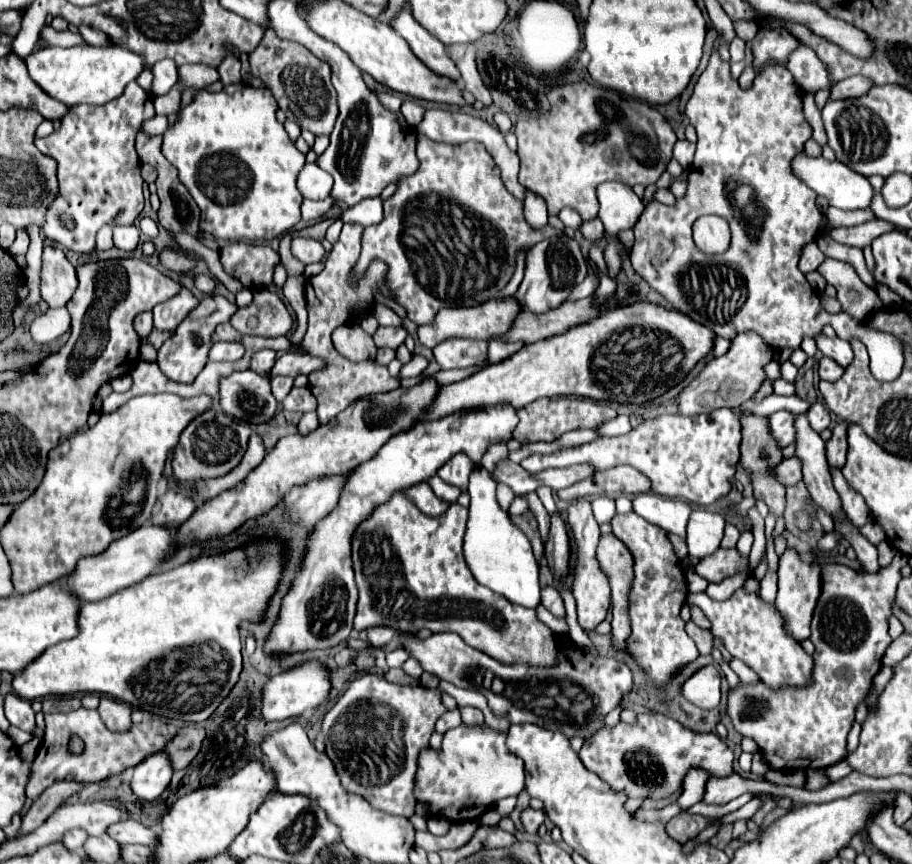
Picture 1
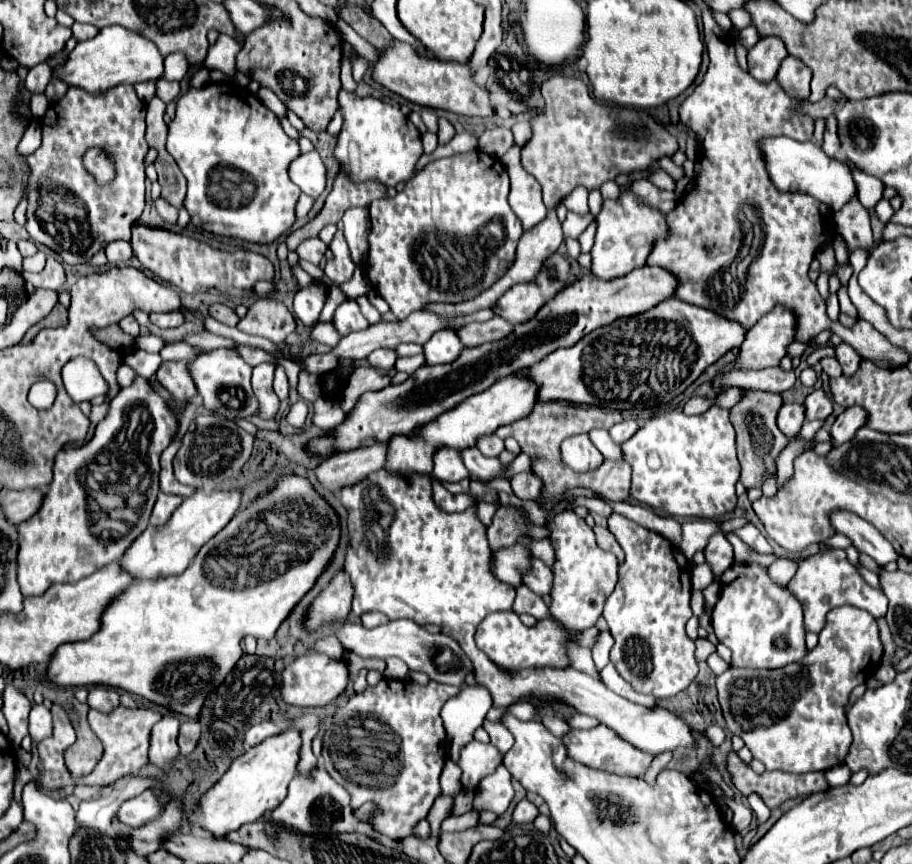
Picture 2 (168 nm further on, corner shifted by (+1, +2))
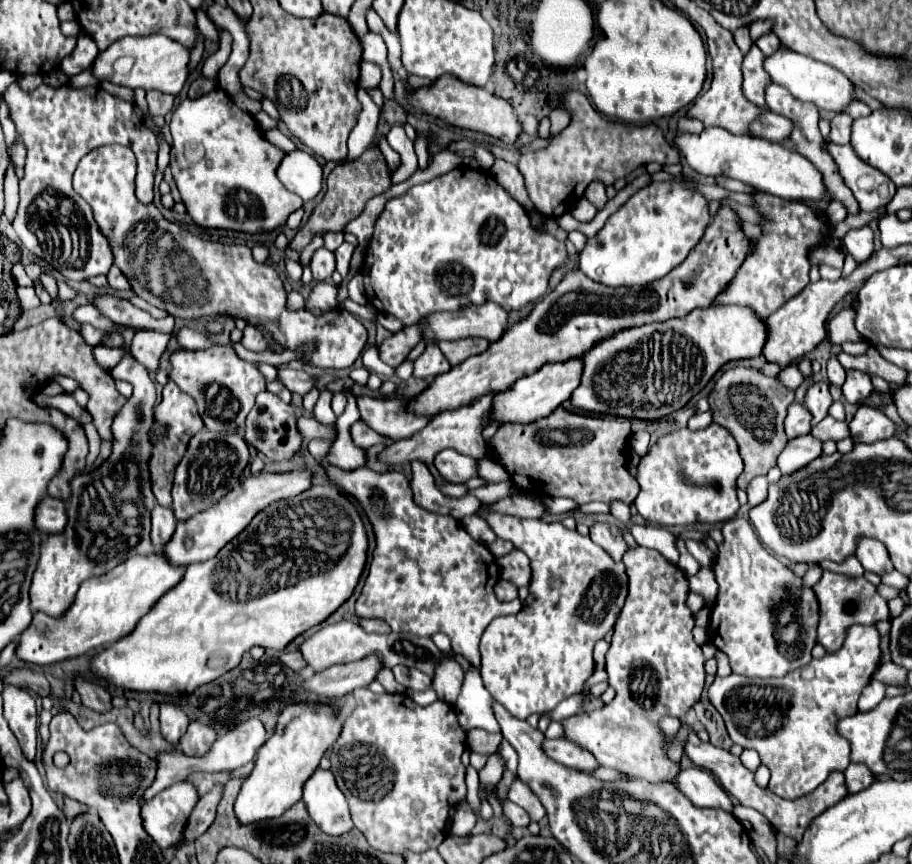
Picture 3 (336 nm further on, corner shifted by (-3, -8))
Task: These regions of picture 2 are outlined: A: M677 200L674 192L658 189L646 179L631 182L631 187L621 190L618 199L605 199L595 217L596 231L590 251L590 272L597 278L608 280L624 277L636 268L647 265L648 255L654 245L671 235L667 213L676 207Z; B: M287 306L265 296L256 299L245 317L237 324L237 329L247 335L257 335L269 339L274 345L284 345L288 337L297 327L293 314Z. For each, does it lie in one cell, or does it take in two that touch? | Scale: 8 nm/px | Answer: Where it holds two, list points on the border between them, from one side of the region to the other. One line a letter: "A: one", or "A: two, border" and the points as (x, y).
A: two, border (628, 188), (654, 207), (666, 213)
B: one

